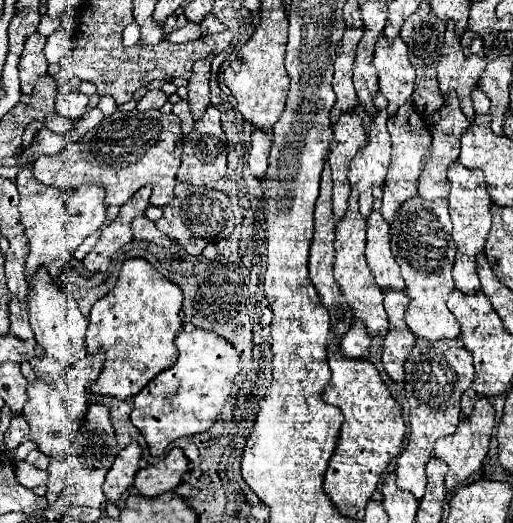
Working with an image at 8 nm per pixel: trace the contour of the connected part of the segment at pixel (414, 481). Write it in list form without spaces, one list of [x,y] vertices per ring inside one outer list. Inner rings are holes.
[[[460,339],[438,343],[416,341],[410,357],[404,363],[404,371],[404,389],[410,403],[410,437],[404,453],[398,457],[396,485],[410,491],[420,501],[426,489],[426,463],[432,457],[434,443],[440,437],[456,433],[456,425],[460,423],[460,397],[474,381],[474,365],[472,355],[464,349]]]

